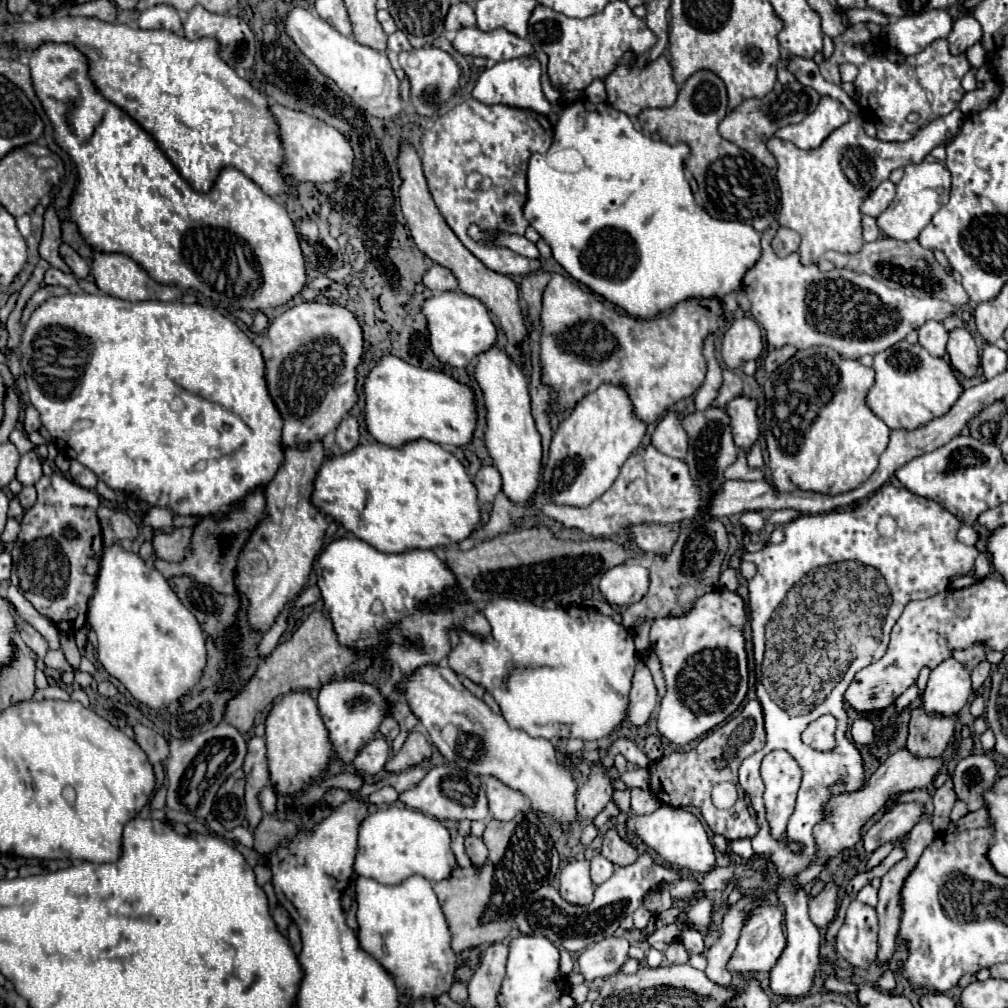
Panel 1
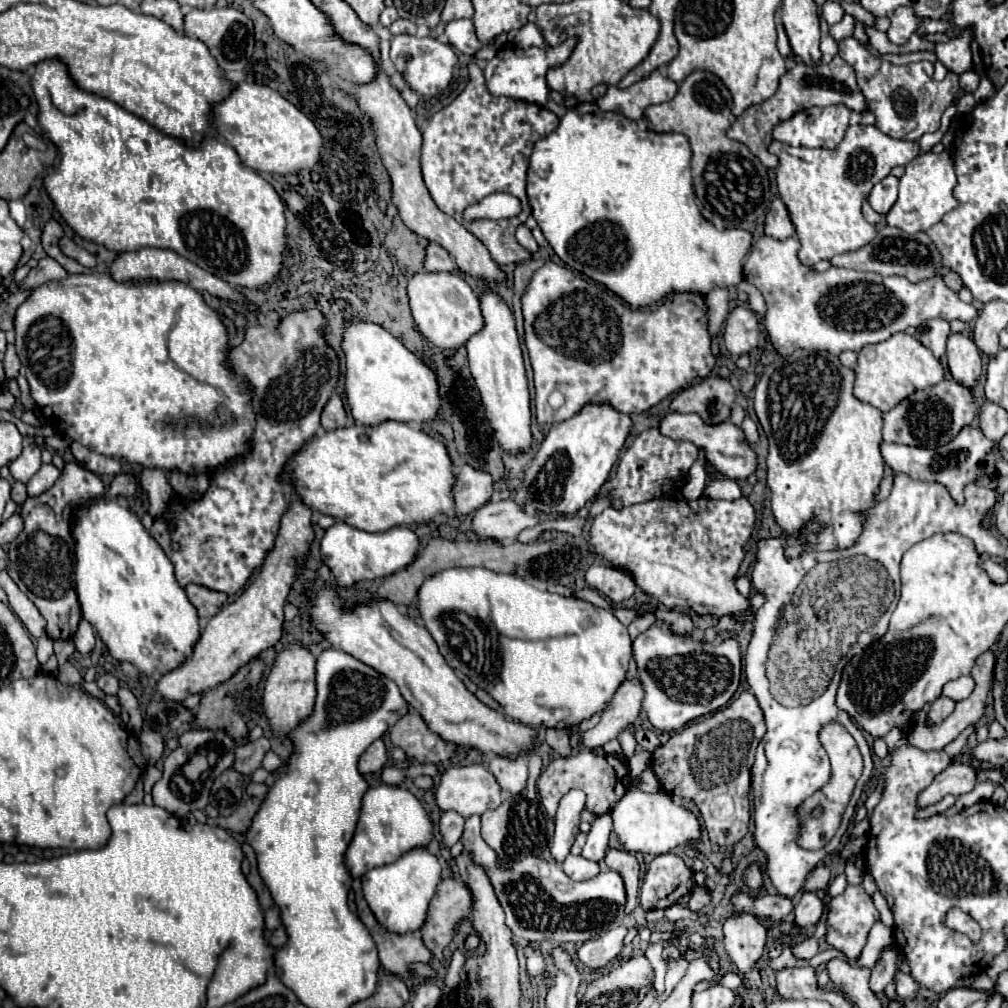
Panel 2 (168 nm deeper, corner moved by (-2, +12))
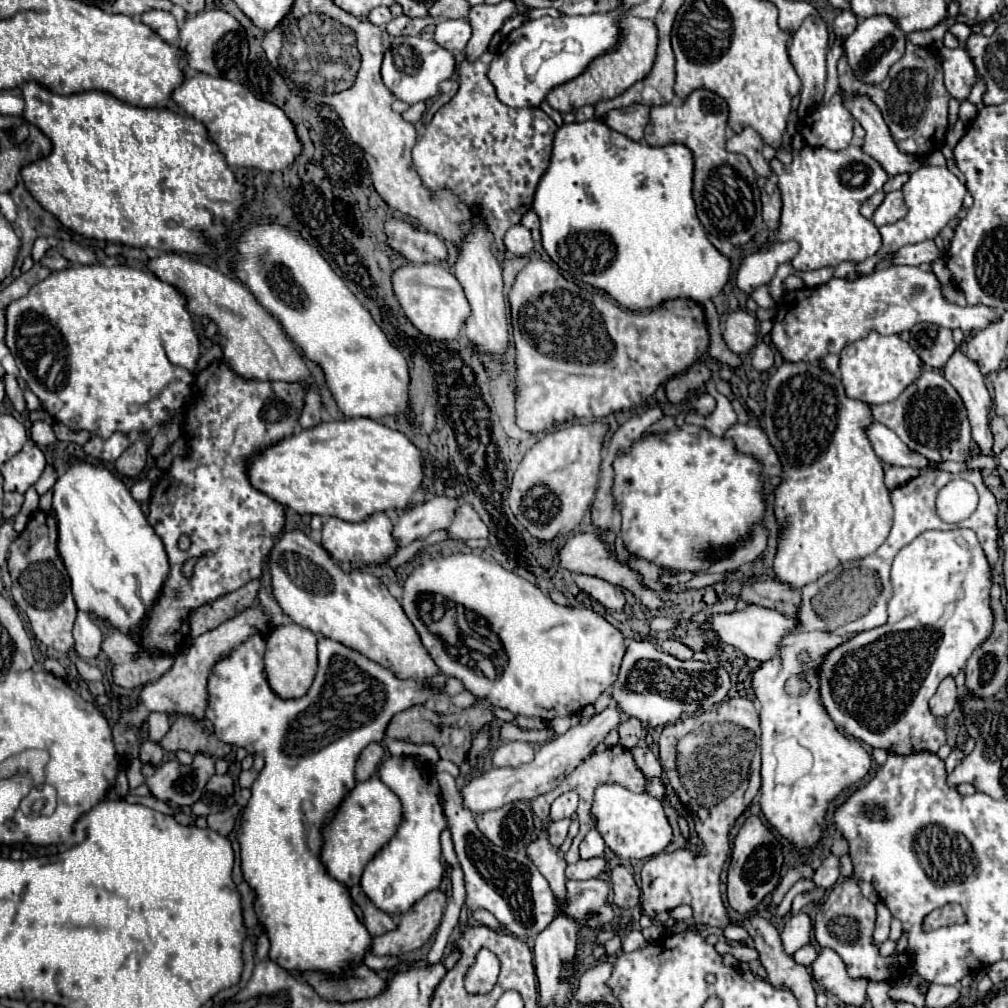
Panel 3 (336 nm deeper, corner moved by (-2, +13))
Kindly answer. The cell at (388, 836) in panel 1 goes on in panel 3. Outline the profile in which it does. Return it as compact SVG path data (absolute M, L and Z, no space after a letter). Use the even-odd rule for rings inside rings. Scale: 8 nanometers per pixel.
M372 775L368 781L356 783L338 805L334 817L322 827L324 845L320 851L320 859L328 875L346 887L358 885L362 867L374 857L374 851L378 851L378 847L382 847L382 843L386 843L386 839L394 835L400 821L402 805L398 803L398 797L378 779L378 775Z

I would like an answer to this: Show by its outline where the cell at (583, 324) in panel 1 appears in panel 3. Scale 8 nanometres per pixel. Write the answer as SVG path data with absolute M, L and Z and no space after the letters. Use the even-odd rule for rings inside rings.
M540 259L528 261L516 275L510 289L510 315L516 347L516 425L528 433L542 433L574 417L606 417L636 407L670 375L686 371L710 343L704 311L690 299L672 299L650 313L634 313L622 309L602 291L584 291L566 281L550 263Z

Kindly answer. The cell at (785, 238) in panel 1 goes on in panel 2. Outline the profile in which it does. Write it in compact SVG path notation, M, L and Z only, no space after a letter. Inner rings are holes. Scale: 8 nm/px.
M774 198L770 204L770 210L766 214L764 232L766 232L766 236L772 236L776 240L786 240L786 238L796 236L796 228L780 198Z

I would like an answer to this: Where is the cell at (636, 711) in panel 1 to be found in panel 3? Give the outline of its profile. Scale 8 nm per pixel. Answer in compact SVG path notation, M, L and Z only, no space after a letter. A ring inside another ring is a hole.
M608 707L600 715L592 717L588 723L570 727L564 735L558 735L552 741L544 743L536 751L534 761L518 765L518 767L506 767L506 769L494 767L488 773L472 777L472 781L462 789L464 807L468 807L472 813L484 813L484 811L504 807L506 803L512 803L512 801L536 799L540 795L554 791L596 749L596 745L604 741L608 731L618 727L618 723L620 723L620 711L616 707Z

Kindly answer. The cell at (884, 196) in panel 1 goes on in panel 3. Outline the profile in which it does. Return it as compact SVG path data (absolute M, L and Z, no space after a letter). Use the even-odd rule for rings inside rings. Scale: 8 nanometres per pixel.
M900 191L896 193L888 193L884 203L876 209L874 217L872 217L872 223L876 227L882 227L882 225L890 225L890 223L896 223L900 221L904 215L906 215L906 203L904 203L904 197Z

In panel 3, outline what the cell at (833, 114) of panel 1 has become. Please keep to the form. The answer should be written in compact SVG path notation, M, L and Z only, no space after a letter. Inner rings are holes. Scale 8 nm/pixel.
M834 93L828 105L816 107L816 111L800 121L800 135L812 147L826 147L832 151L846 149L852 141L854 117L844 107L842 95Z

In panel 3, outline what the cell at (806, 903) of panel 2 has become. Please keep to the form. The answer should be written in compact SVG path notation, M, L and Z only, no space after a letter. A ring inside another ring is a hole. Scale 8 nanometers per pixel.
M806 913L792 915L786 921L784 931L780 933L782 947L784 947L786 955L792 957L798 949L802 949L810 941L810 927L812 927L812 921L810 921L810 917Z

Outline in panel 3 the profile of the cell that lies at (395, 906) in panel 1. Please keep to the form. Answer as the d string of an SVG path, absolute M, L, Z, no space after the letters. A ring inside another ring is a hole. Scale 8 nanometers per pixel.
M388 757L378 765L378 773L380 773L380 781L392 789L400 803L402 803L402 823L396 831L396 835L368 861L368 865L364 867L360 885L366 893L366 897L384 913L388 913L390 917L398 917L402 915L402 911L408 911L418 899L422 899L426 893L434 891L440 887L442 875L444 875L444 867L440 861L440 833L444 827L448 827L446 815L442 811L442 803L440 803L440 785L436 779L436 773L430 765L414 761L414 757Z

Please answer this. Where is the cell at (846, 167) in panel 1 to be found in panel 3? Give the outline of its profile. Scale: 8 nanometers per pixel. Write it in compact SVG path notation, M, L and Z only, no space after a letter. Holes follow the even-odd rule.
M808 145L790 165L782 165L778 159L772 159L770 167L778 177L782 215L778 229L762 245L762 251L778 241L794 239L800 245L800 251L790 265L796 271L812 271L822 267L834 269L844 261L862 263L882 247L878 227L860 215L860 207L868 197L882 189L888 175L882 171L878 161L862 151L862 147L850 145L844 151L830 151L826 147Z

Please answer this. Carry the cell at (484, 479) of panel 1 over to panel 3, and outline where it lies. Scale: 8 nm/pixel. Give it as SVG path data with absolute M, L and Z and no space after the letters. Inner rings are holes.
M434 497L422 505L402 511L392 531L398 547L410 545L414 537L424 539L432 531L446 529L446 523L450 523L450 515L454 515L454 507L458 507L456 499Z

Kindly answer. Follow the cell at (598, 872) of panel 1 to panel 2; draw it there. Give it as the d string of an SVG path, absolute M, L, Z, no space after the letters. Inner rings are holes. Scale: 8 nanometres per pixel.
M612 812L598 816L598 820L592 824L592 830L588 832L588 840L584 844L582 856L594 862L600 862L608 850L608 836L612 832Z

